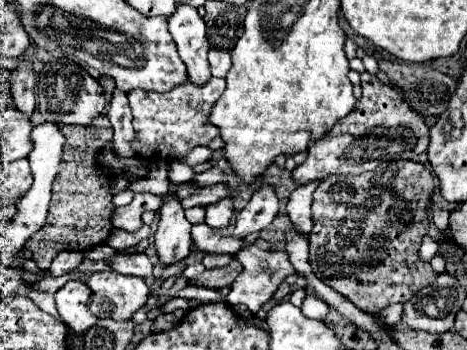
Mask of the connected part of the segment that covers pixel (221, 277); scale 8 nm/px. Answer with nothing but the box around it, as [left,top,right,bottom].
[187,259,241,289]

